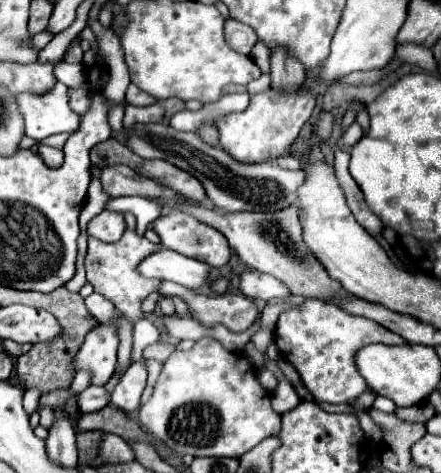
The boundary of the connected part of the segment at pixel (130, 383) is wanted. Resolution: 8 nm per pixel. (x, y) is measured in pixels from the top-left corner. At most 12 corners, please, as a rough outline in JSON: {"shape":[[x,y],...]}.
{"shape":[[131,363],[109,401],[123,411],[139,407],[145,365]]}

